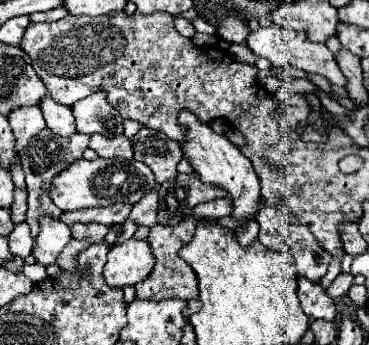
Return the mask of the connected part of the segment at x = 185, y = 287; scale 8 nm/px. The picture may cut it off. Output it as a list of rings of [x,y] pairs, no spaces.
[[[189,215],[187,219],[183,219],[175,227],[163,227],[163,225],[153,225],[151,227],[147,241],[149,241],[151,251],[155,255],[155,265],[153,265],[153,271],[147,275],[147,279],[135,285],[137,299],[149,299],[149,301],[183,299],[183,301],[189,301],[189,299],[197,299],[199,297],[199,289],[197,289],[199,281],[195,277],[195,271],[179,257],[179,249],[183,245],[187,245],[187,241],[191,241],[191,237],[195,235],[197,221],[201,221],[201,217]]]

